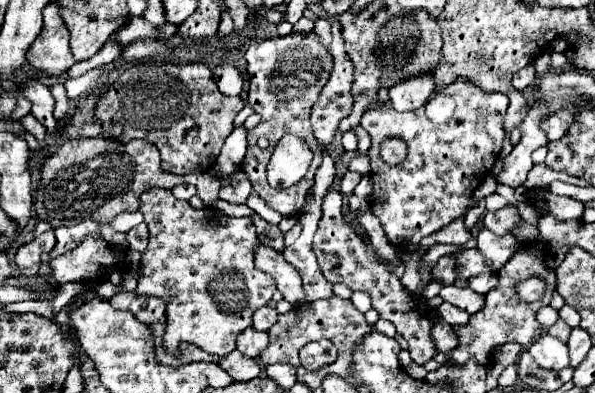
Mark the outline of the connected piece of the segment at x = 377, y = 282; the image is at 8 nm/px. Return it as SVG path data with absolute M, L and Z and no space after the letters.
M330 190L324 198L324 216L314 234L314 252L318 256L318 264L332 284L346 284L350 290L366 292L372 298L372 308L380 314L380 318L390 320L396 326L396 332L410 344L408 352L416 364L426 364L436 356L436 344L432 340L432 326L436 318L436 310L426 308L424 296L410 294L400 278L390 270L388 262L382 262L372 246L366 242L364 234L354 228L342 216L342 194L338 190Z

